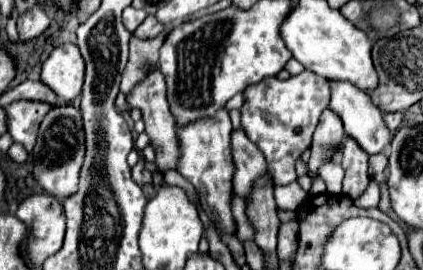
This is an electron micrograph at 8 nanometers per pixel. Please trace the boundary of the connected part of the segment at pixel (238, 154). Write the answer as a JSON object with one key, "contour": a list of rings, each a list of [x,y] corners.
{"contour":[[[242,127],[232,131],[232,159],[236,161],[234,193],[246,197],[252,191],[254,181],[260,175],[268,175],[268,169],[264,155],[256,149],[256,145],[252,145],[252,141],[248,141]]]}

